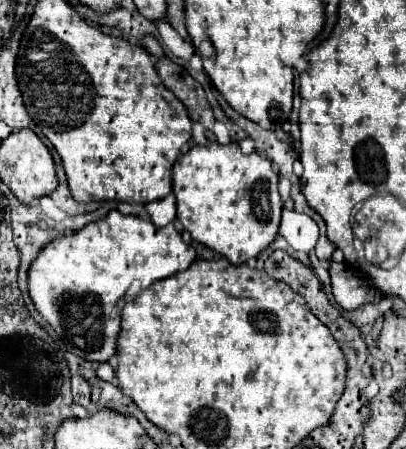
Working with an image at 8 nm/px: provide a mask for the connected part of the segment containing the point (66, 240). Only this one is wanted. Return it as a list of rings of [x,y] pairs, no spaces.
[[[109,211],[103,219],[93,221],[69,235],[61,235],[39,249],[27,275],[29,295],[37,313],[53,327],[55,335],[61,341],[69,343],[75,339],[75,351],[69,353],[83,357],[87,361],[101,363],[115,355],[115,337],[121,329],[119,313],[129,285],[135,279],[139,279],[143,287],[149,287],[155,281],[161,281],[163,277],[171,277],[183,271],[195,259],[197,259],[195,245],[185,243],[173,223],[157,227],[149,219],[141,219],[137,215],[123,215],[119,211]]]

